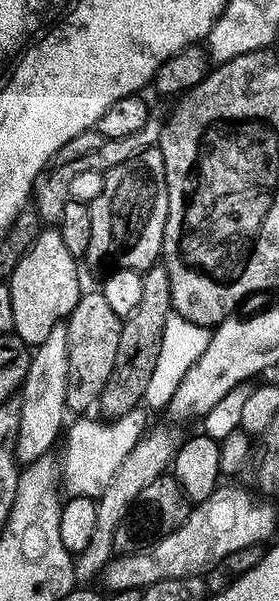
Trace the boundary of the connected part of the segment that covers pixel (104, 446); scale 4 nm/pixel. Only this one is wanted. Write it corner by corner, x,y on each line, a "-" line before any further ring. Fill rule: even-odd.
137,406
119,419
95,421
87,419
91,417
79,417
76,418
79,420
68,424
63,437
63,443
66,443
63,475
68,494
94,499
101,496
114,479
125,457
146,434
149,427
146,414
148,415
148,412
142,406

